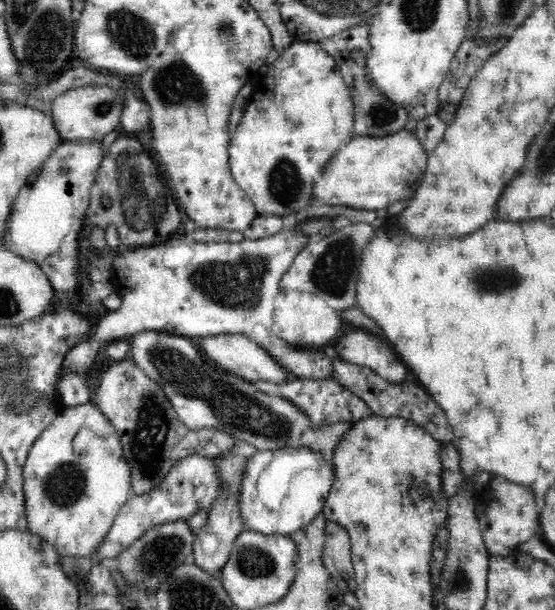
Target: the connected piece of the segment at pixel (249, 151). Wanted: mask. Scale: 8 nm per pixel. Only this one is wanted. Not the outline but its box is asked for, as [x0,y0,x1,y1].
[229,39,355,218]

